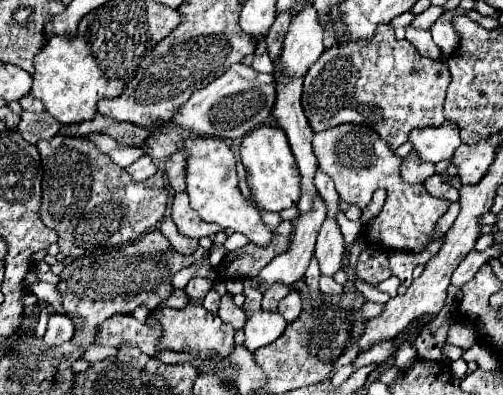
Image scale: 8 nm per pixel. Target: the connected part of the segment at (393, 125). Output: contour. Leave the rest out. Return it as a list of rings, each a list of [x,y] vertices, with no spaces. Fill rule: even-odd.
[[[390,26],[378,30],[370,42],[344,42],[342,46],[334,46],[324,50],[322,56],[310,66],[304,78],[304,94],[302,94],[302,108],[306,112],[308,124],[314,132],[322,132],[326,128],[352,122],[370,126],[380,138],[396,150],[408,140],[408,134],[414,128],[426,126],[442,126],[444,118],[444,98],[446,88],[450,84],[450,72],[446,62],[434,62],[430,58],[422,58],[414,46],[406,40],[396,40],[394,30]]]

